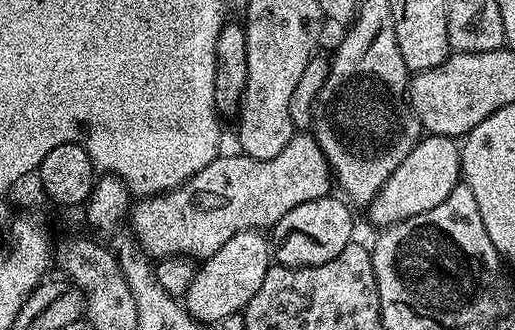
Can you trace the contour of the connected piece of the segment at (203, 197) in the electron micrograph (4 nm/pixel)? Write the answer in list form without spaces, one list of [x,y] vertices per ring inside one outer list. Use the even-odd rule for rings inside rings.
[[[297,133],[277,157],[254,159],[242,153],[216,155],[205,169],[162,195],[140,198],[130,208],[130,234],[152,260],[168,257],[208,259],[229,237],[242,231],[274,227],[289,209],[328,194],[333,187],[331,166],[314,134]]]

